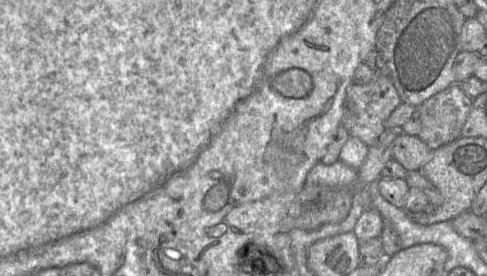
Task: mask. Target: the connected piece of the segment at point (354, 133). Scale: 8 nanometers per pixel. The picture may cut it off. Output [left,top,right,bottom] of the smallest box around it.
[341,75,402,147]

